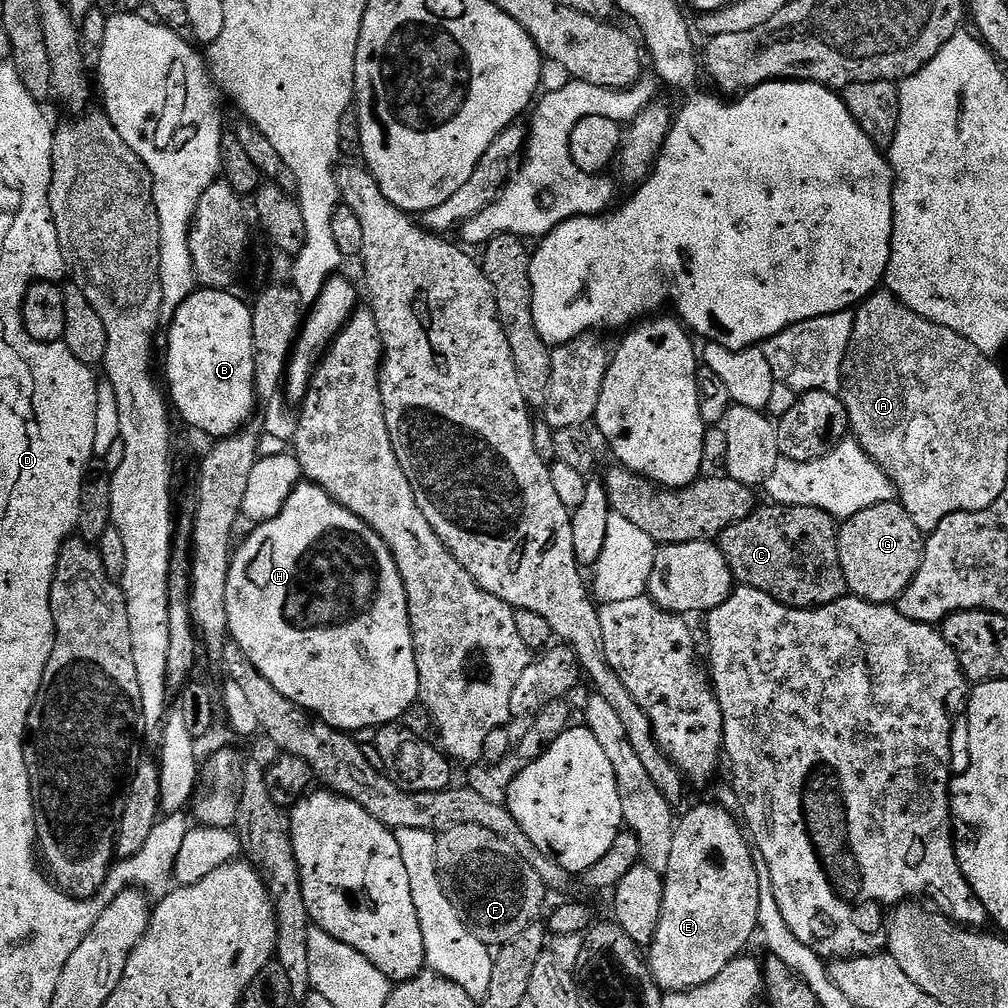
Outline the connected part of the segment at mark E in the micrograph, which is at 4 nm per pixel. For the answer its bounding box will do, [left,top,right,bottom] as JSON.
[646,804,758,993]

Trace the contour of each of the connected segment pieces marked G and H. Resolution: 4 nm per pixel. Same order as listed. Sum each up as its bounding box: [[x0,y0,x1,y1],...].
[[838,499,925,605],[226,482,420,734]]

